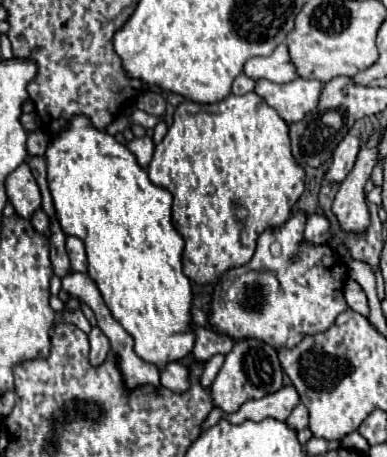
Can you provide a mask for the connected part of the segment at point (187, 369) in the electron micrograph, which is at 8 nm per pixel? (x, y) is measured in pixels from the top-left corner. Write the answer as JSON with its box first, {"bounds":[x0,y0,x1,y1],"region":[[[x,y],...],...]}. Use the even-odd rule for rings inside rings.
{"bounds":[161,362,191,394],"region":[[[177,362],[175,368],[167,368],[161,374],[161,386],[167,388],[167,390],[171,390],[171,392],[175,392],[175,394],[183,394],[191,386],[189,376],[191,376],[191,366]]]}

